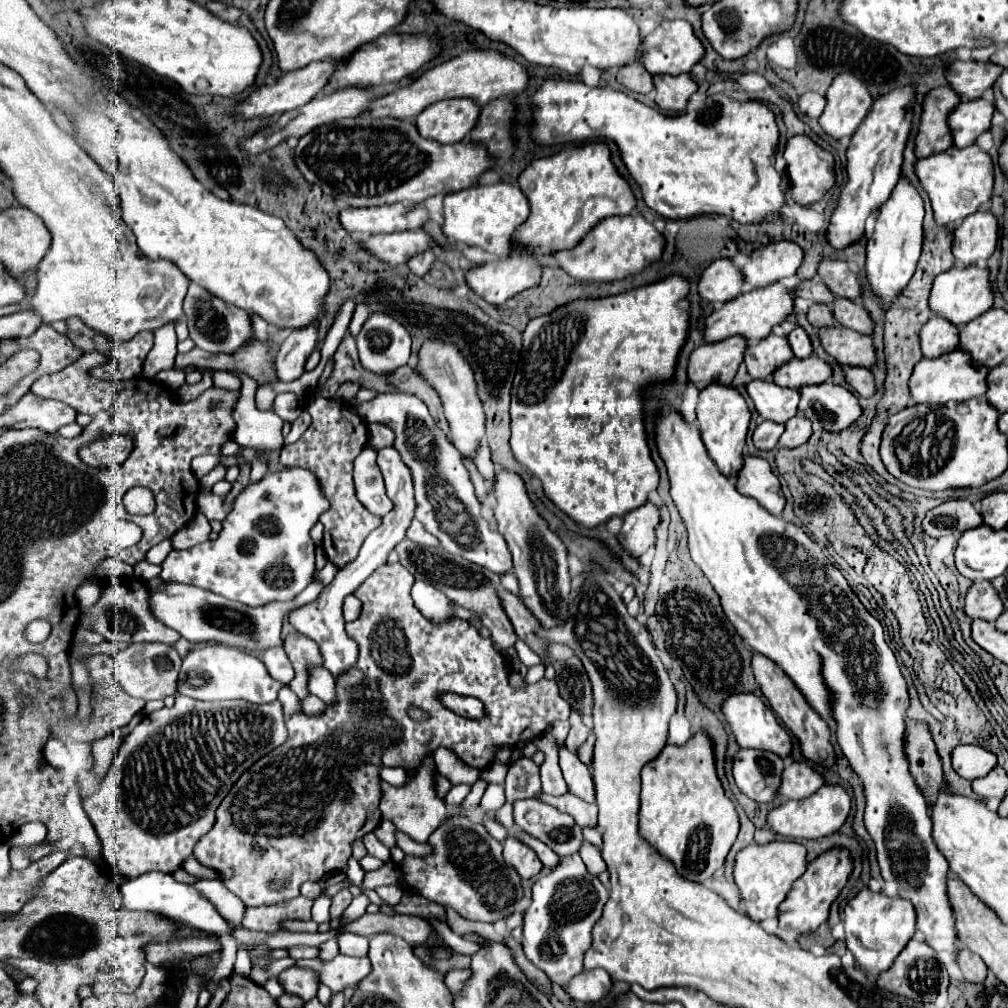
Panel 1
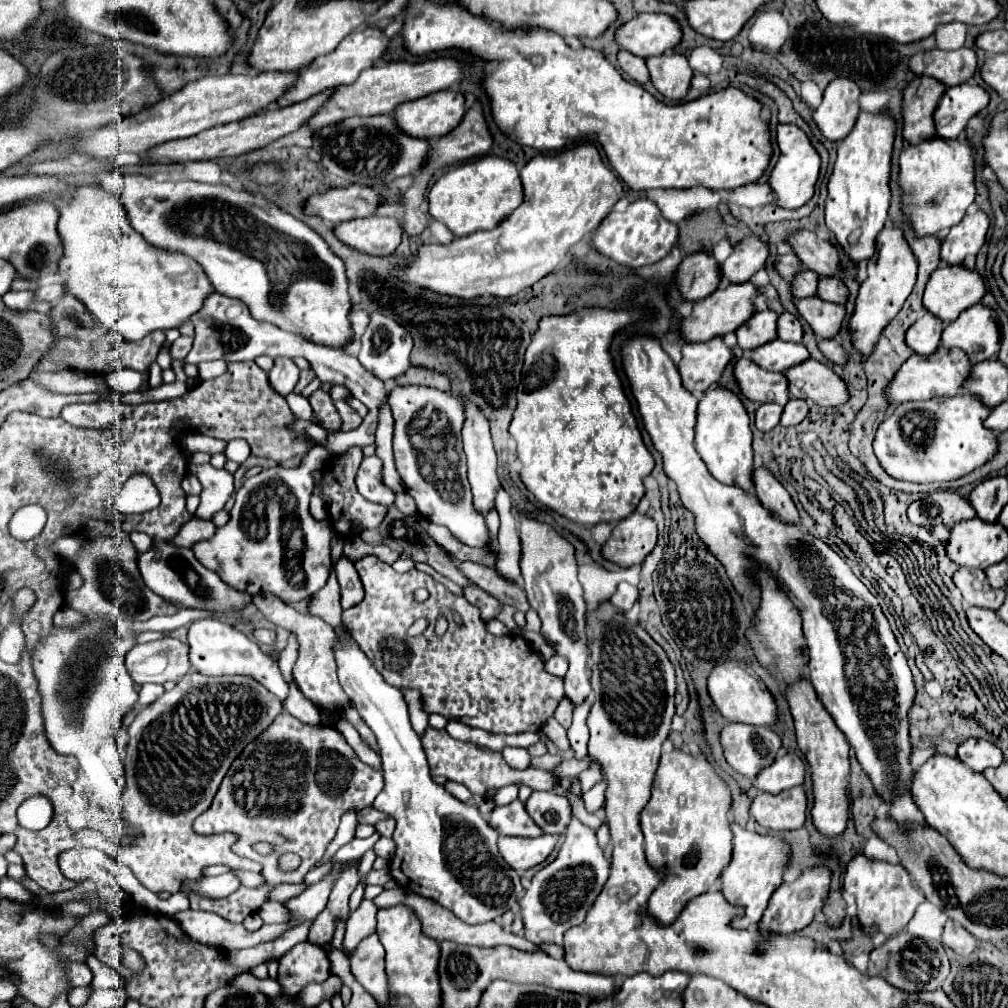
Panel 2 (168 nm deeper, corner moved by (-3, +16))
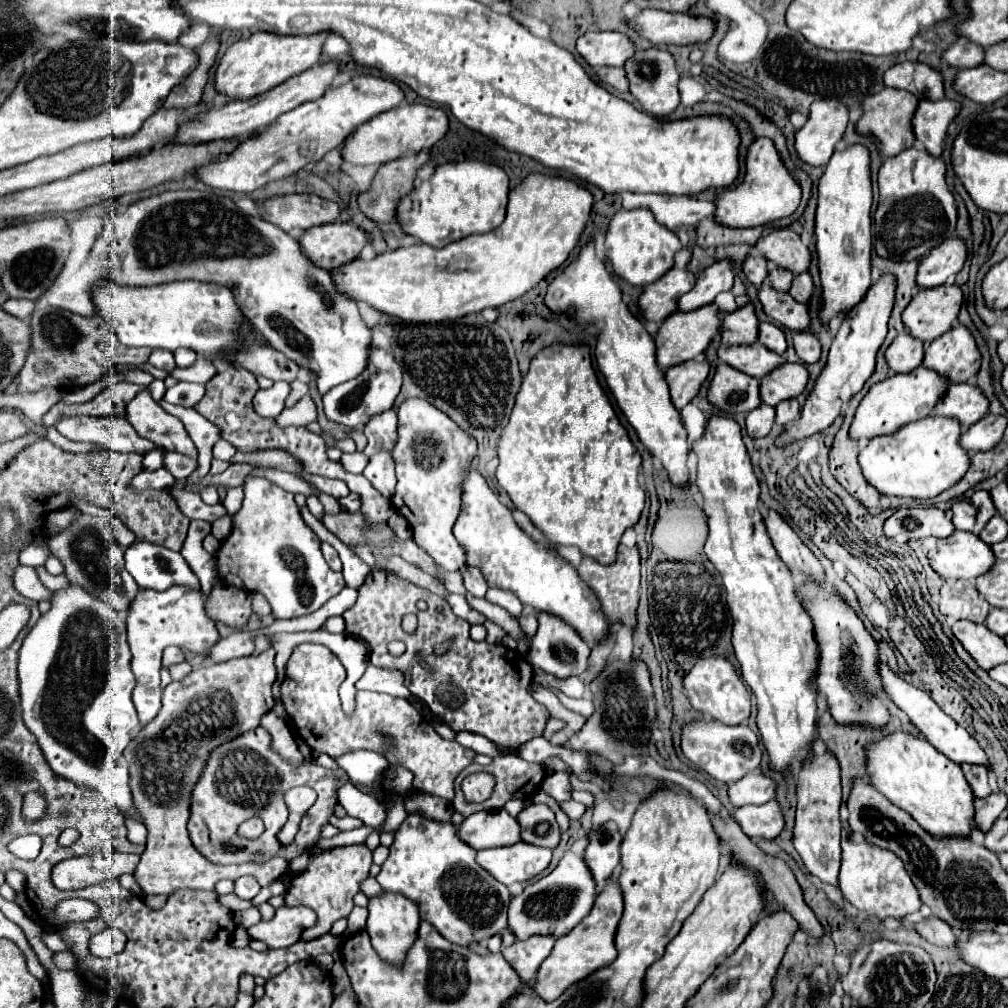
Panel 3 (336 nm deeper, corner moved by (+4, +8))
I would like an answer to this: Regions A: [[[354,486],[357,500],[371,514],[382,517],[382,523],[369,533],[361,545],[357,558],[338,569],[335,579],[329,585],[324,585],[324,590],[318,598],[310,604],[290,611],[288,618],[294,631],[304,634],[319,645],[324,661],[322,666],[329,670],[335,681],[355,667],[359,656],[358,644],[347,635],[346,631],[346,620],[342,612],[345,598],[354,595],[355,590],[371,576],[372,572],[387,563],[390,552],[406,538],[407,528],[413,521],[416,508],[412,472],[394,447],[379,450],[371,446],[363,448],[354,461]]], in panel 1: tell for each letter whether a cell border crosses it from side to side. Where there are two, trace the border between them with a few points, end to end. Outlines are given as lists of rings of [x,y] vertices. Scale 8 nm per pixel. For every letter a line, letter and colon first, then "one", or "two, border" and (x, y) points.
A: two, border (376, 450), (376, 464), (380, 470), (386, 496), (392, 504), (389, 511), (381, 516)

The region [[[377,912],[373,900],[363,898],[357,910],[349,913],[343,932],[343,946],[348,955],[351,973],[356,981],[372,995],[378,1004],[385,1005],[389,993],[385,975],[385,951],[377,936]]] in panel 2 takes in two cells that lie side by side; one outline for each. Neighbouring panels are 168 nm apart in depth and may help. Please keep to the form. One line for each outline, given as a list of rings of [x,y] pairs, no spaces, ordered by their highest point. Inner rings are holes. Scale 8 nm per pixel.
[[[363,898],[358,909],[349,913],[342,936],[347,954],[352,953],[364,938],[377,933],[377,912],[373,900]]]
[[[377,933],[364,938],[356,949],[347,955],[356,981],[378,1004],[385,1005],[389,993],[385,975],[385,951]]]

